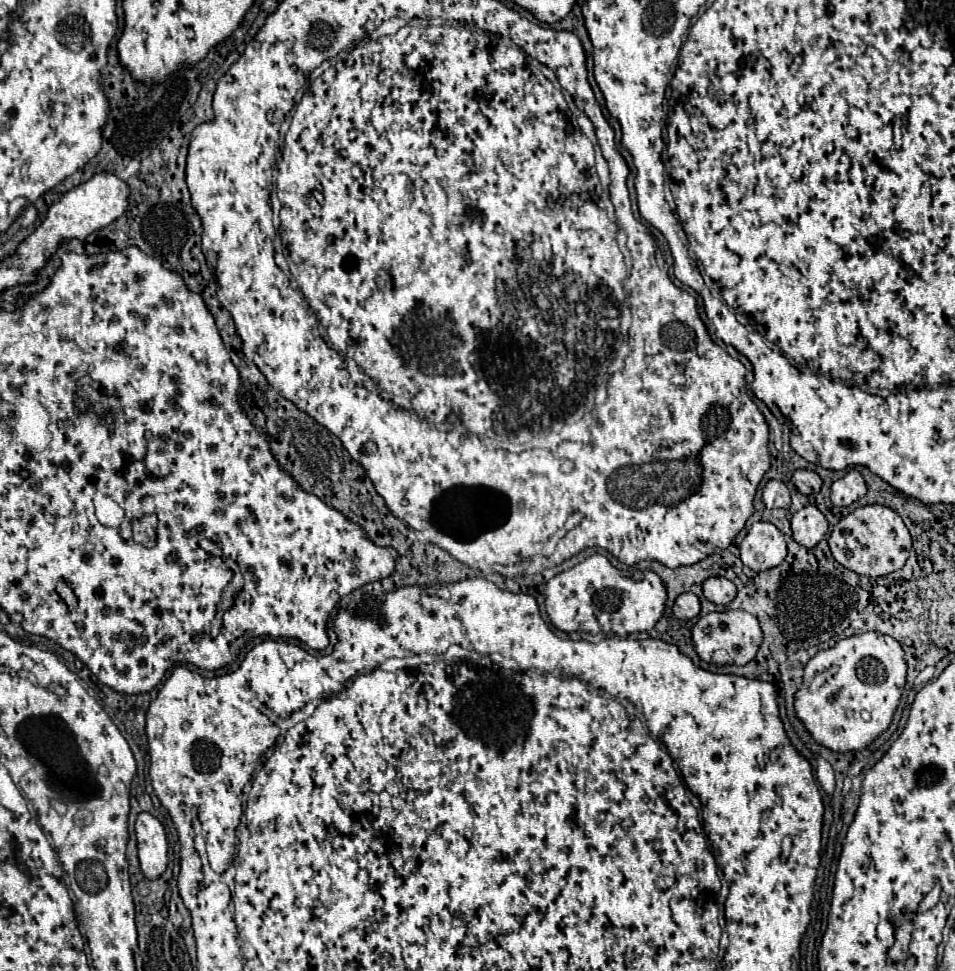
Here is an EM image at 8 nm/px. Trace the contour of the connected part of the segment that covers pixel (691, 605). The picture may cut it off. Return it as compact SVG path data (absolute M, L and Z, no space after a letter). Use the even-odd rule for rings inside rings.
M680 594L672 606L672 614L678 618L678 620L692 620L700 614L700 602L698 602L698 596L696 594Z

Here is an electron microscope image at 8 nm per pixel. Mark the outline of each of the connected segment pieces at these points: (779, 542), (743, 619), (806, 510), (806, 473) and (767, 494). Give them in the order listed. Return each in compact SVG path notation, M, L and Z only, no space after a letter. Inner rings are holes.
M756 522L740 544L740 560L760 572L782 564L786 558L784 534L770 522Z
M744 610L710 612L710 614L702 616L694 624L694 628L692 628L692 644L694 644L696 654L704 662L710 662L710 658L712 658L712 654L716 650L726 650L730 654L730 658L732 658L732 664L742 666L742 664L748 664L756 656L756 652L758 652L758 648L762 644L762 630L760 630L758 620L752 614L744 612Z
M804 506L792 516L794 540L804 548L814 548L828 532L828 520L816 506Z
M796 470L794 476L792 476L792 482L806 496L808 494L818 494L820 486L822 486L820 476L816 472L812 472L812 470Z
M768 480L768 484L764 486L764 496L762 496L764 504L768 510L772 508L790 508L790 492L786 488L784 482L780 480Z

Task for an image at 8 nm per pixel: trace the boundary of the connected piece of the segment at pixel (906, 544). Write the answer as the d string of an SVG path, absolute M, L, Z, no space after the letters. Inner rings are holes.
M870 504L856 508L852 514L844 516L830 532L828 538L832 556L848 570L862 576L886 576L904 566L908 552L912 548L912 538L902 522L902 518L882 504Z

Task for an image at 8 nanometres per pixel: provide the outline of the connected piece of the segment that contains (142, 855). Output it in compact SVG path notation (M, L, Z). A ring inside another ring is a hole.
M148 812L136 818L136 840L142 874L150 880L158 878L168 866L168 840L164 826Z

